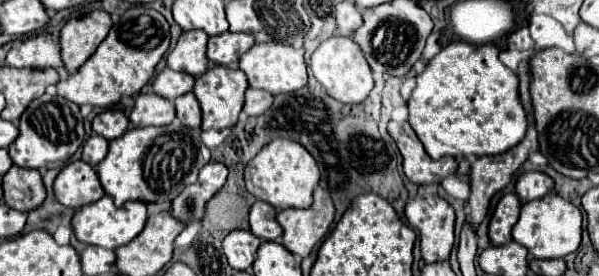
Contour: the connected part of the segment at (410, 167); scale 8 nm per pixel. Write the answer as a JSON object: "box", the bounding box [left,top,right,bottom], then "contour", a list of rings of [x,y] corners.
{"box":[388,123,458,185],"contour":[[[388,123],[388,133],[396,141],[402,157],[404,157],[404,173],[406,177],[416,185],[428,185],[428,183],[440,183],[444,177],[456,171],[458,163],[452,157],[444,159],[430,159],[424,151],[418,135],[412,131],[410,123]]]}

